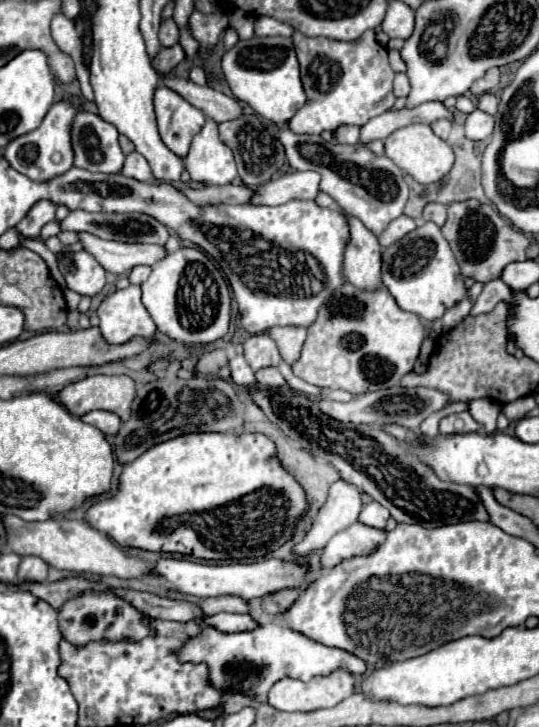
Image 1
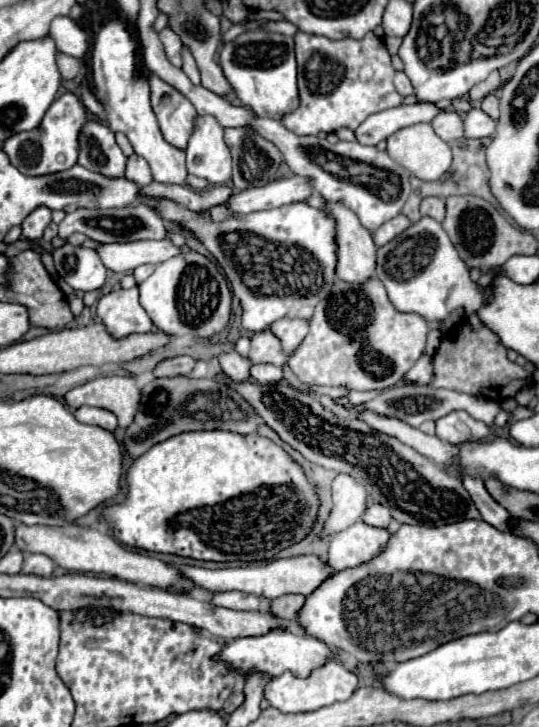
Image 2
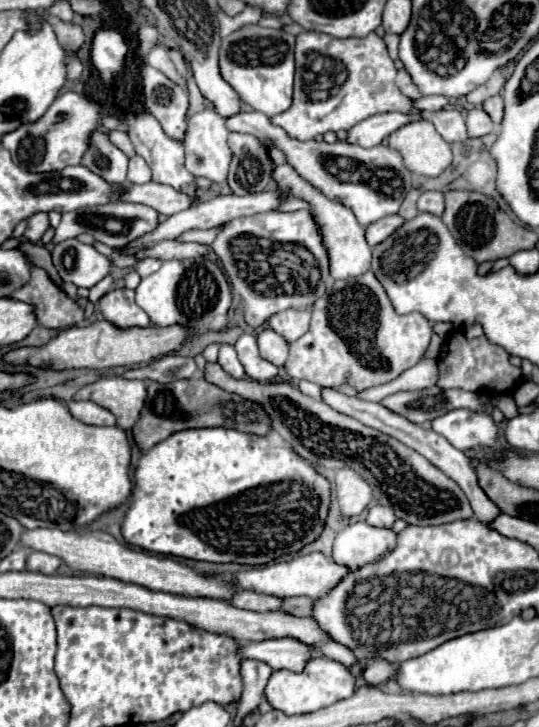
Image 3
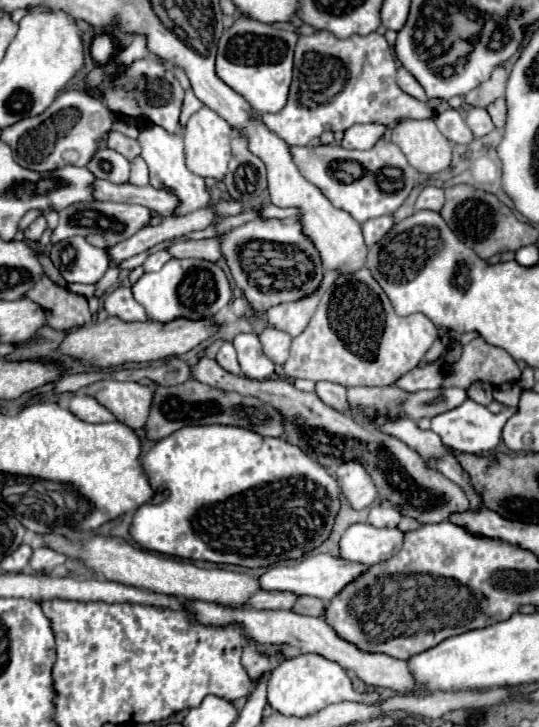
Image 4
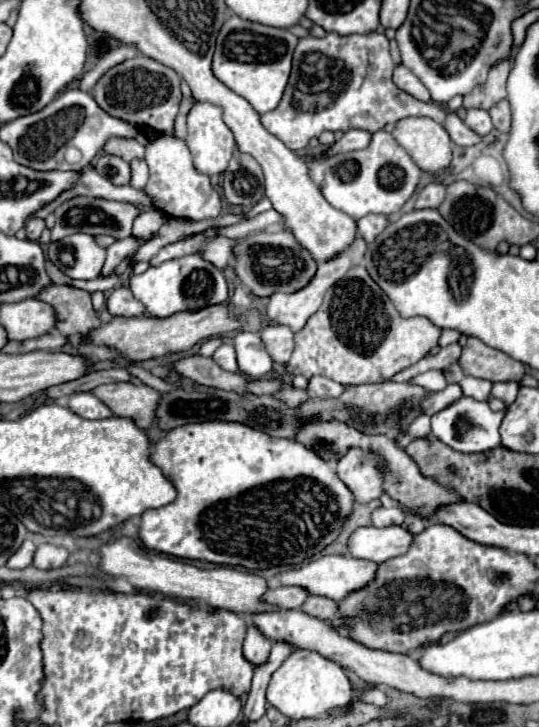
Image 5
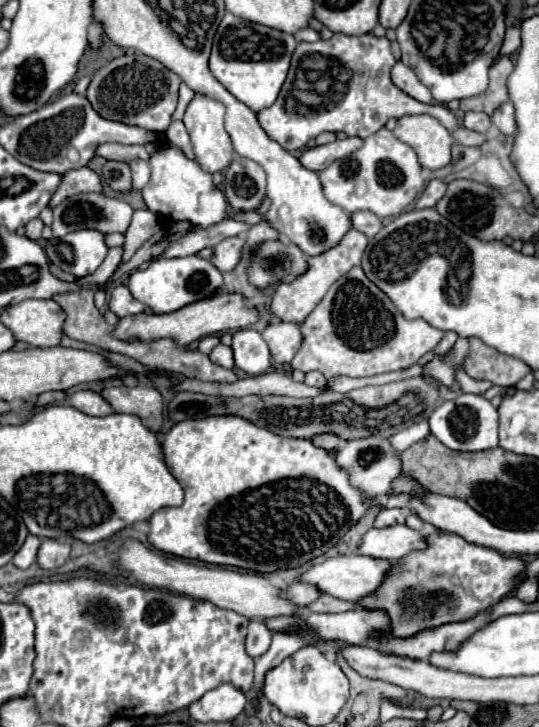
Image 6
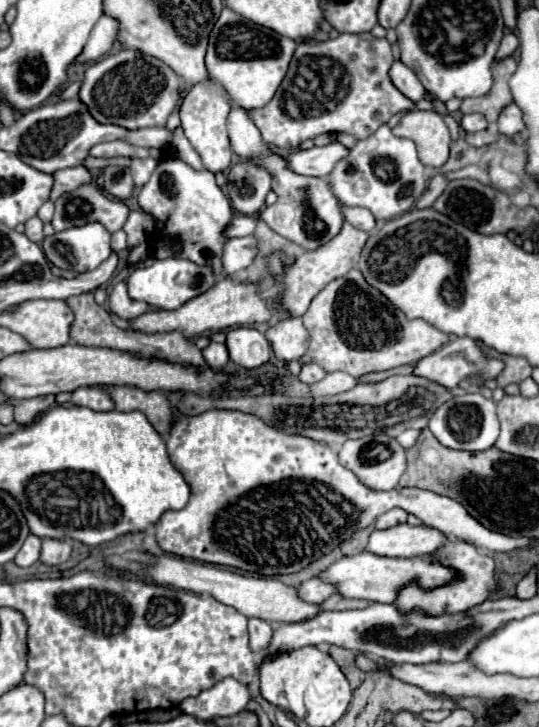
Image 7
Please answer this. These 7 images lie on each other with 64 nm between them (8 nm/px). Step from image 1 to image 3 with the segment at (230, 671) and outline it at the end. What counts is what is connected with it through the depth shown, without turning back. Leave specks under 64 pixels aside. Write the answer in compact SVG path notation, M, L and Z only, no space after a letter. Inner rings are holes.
M294 638L250 642L250 644L242 644L238 652L242 658L254 658L270 664L272 670L288 668L294 672L300 672L310 658L320 656L320 652L312 652L306 644Z

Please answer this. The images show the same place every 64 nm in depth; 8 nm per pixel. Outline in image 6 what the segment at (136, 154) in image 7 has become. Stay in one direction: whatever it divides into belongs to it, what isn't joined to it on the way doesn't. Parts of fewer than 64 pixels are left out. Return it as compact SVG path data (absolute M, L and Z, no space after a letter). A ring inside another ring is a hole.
M102 144L96 148L96 156L102 156L106 160L134 160L134 158L148 158L150 154L146 152L144 146L126 146L126 144Z

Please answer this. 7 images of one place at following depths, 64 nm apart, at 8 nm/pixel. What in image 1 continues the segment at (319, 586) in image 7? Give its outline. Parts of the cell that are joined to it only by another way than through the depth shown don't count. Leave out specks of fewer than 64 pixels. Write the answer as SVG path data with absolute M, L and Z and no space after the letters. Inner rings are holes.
M214 596L206 598L202 602L202 610L206 614L218 614L218 612L248 612L250 604L248 600L240 596Z

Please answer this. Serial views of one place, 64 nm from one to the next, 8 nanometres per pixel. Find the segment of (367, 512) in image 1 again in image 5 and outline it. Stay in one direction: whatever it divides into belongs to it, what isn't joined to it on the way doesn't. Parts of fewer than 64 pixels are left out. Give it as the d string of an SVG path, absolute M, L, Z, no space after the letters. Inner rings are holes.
M390 506L390 508L376 508L372 514L372 526L376 528L384 528L384 526L392 526L392 524L402 524L404 522L404 512L398 506Z

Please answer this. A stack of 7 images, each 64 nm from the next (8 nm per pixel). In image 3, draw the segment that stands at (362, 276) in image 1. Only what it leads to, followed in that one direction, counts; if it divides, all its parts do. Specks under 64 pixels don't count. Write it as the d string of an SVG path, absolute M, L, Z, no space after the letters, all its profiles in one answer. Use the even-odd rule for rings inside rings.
M260 140L260 142L264 144L264 148L268 148L268 156L272 156L272 162L276 164L276 168L272 170L272 178L274 178L276 186L288 188L288 192L292 192L292 198L300 198L310 204L310 212L316 220L316 226L320 228L324 248L328 248L332 278L354 278L354 276L360 276L362 272L366 272L370 268L372 248L366 244L364 228L358 224L356 216L346 206L328 200L320 190L312 188L312 184L308 184L304 178L296 176L296 170L288 164L288 160L284 160L284 152L280 152L280 148L276 148L276 144L272 144L272 140Z

